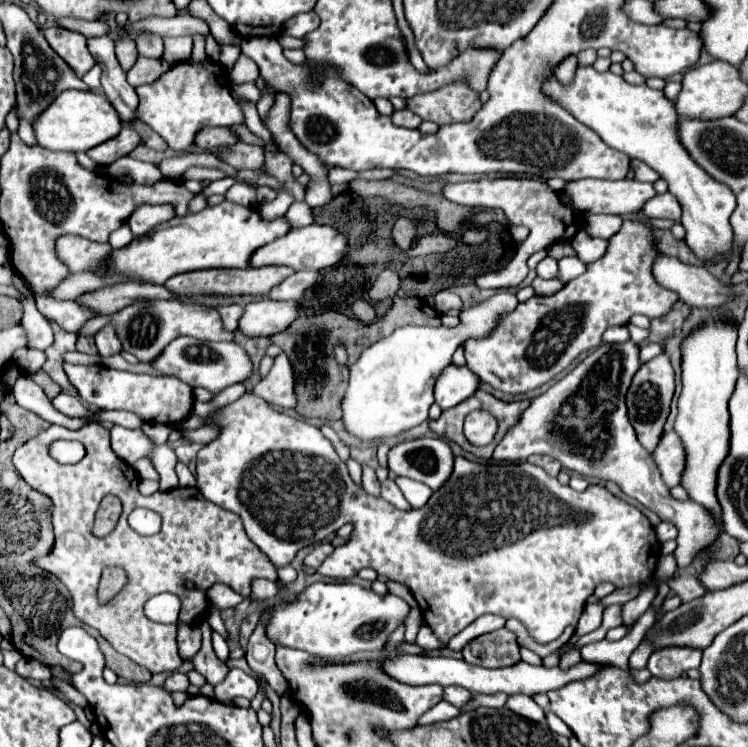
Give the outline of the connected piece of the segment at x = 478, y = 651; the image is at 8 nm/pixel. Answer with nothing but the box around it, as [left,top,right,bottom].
[462,628,520,668]

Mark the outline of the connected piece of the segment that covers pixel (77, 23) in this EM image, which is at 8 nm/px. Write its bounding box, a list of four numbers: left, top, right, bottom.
[58,18,110,38]

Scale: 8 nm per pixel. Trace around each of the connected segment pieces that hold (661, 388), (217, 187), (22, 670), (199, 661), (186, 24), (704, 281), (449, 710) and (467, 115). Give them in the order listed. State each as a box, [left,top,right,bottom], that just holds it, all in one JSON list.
[[626,352,674,452],[200,176,238,196],[16,660,52,680],[190,624,228,686],[128,14,210,38],[652,252,730,308],[418,700,460,724],[406,82,482,122]]

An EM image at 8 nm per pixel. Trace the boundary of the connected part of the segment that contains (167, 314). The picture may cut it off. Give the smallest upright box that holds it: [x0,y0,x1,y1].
[80,300,232,362]

